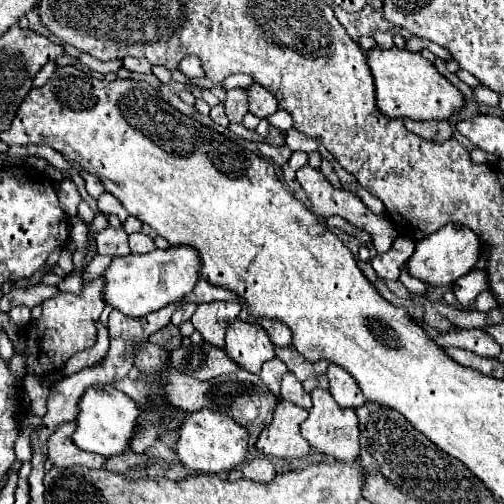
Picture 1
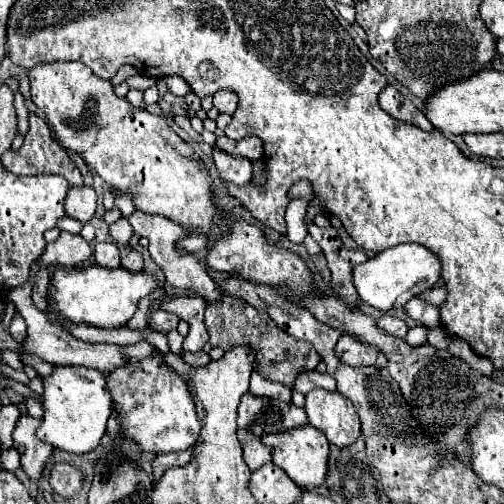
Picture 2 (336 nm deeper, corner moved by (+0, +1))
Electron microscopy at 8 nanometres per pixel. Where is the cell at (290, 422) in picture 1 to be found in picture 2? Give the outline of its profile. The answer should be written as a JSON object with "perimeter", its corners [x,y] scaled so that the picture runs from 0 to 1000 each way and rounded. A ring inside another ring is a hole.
{"perimeter":[[[605,843],[589,847],[565,859],[546,859],[546,863],[522,863],[518,867],[522,883],[538,883],[542,895],[542,919],[558,927],[593,966],[633,966],[645,958],[649,946],[649,911],[653,911],[653,875],[645,863],[637,863],[625,847]]]}

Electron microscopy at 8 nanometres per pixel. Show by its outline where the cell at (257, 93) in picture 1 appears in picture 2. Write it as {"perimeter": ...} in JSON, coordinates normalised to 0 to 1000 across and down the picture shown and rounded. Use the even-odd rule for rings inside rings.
{"perimeter":[[[435,181],[423,188],[423,212],[435,224],[462,224],[470,212],[470,188],[462,181]]]}

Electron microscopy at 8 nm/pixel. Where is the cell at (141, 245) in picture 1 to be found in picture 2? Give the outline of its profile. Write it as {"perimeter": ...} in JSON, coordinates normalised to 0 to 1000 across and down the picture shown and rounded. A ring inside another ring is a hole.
{"perimeter":[[[240,490],[240,526],[252,538],[268,538],[276,542],[284,534],[284,510],[276,498],[260,494],[260,490]]]}

